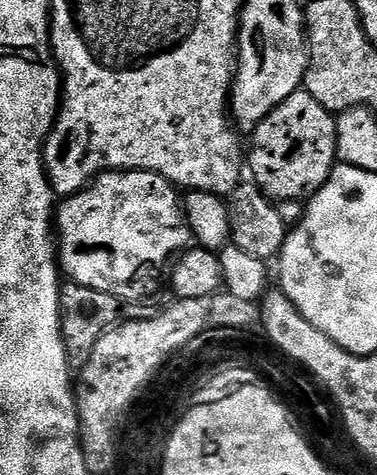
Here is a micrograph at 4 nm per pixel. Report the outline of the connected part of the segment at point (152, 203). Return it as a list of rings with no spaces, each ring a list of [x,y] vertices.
[[[114,170],[92,179],[77,194],[69,194],[54,214],[58,235],[58,266],[73,283],[123,300],[140,304],[160,290],[164,269],[193,245],[192,230],[184,218],[184,207],[177,187],[160,174],[149,170]]]

